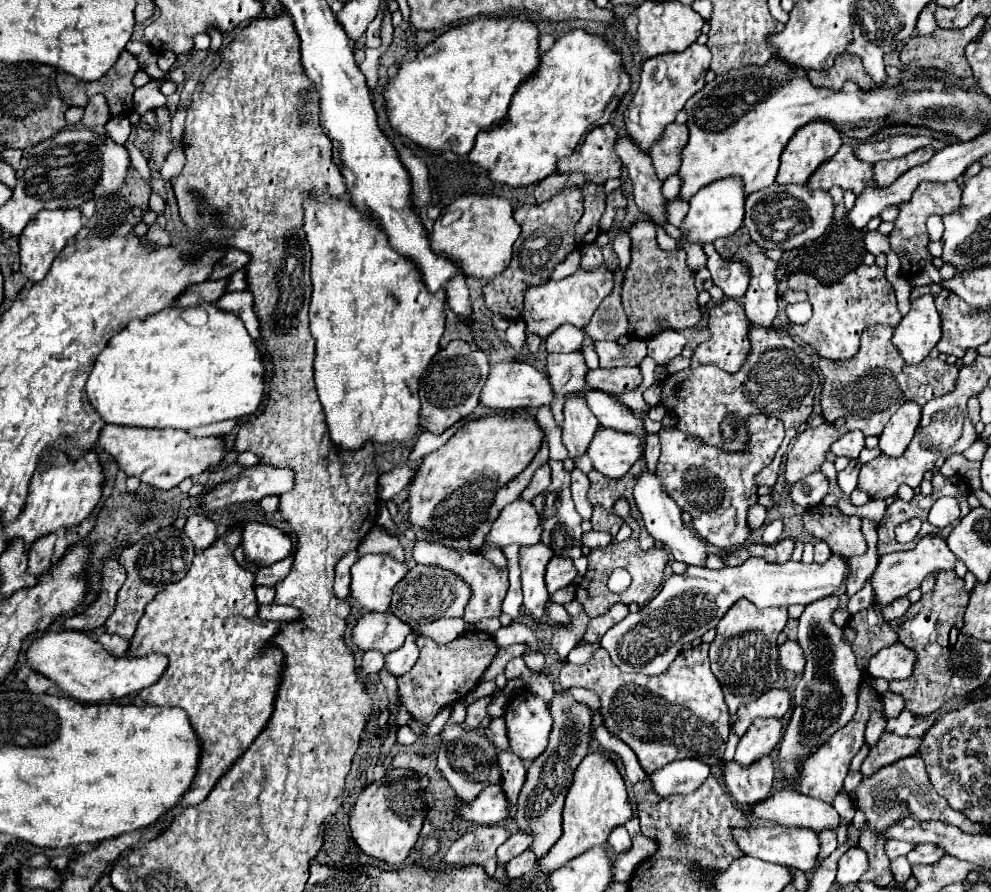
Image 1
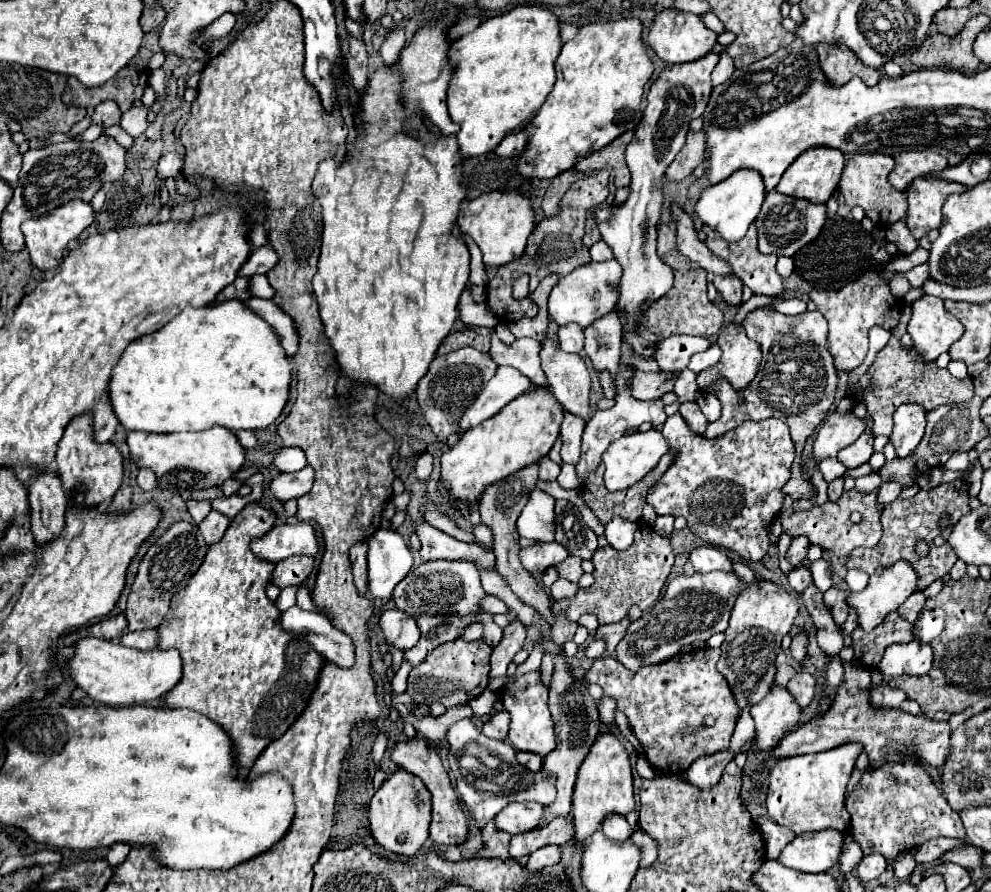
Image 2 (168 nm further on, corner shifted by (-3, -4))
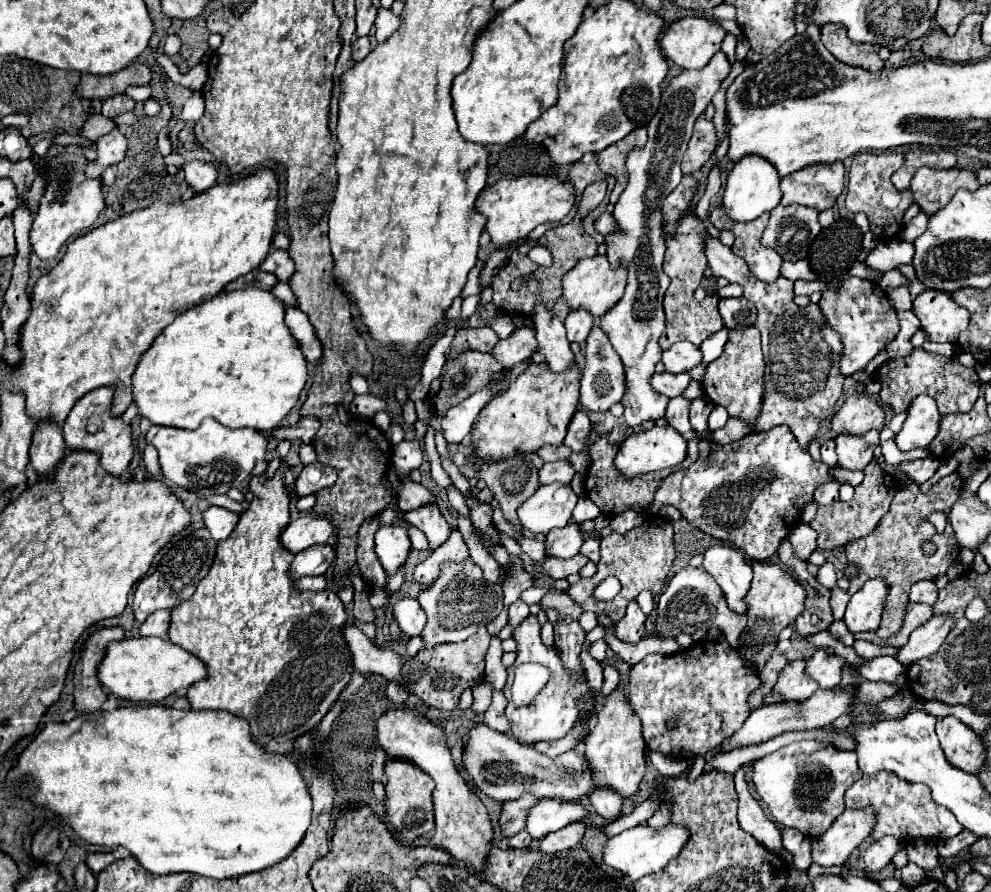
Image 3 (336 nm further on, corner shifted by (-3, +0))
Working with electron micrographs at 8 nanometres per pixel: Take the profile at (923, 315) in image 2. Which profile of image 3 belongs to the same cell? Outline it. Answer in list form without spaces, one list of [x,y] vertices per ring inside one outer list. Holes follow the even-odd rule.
[[[924,290],[918,294],[912,312],[918,316],[930,342],[956,344],[960,332],[966,330],[970,322],[966,308],[954,304],[950,294],[942,290]]]

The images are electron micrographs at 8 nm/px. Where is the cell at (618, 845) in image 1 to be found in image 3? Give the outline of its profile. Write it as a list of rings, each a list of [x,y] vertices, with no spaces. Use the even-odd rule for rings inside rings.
[[[592,792],[590,804],[596,814],[600,814],[606,822],[614,822],[622,816],[622,796],[616,792]]]

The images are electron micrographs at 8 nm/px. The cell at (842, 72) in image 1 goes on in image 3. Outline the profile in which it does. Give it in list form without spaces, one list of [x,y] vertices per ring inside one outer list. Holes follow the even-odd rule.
[[[826,24],[820,30],[822,44],[842,62],[848,66],[864,68],[872,74],[880,74],[884,68],[884,60],[878,56],[872,44],[854,44],[846,36],[846,28],[840,24]]]

